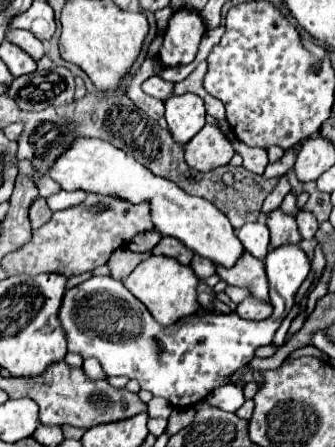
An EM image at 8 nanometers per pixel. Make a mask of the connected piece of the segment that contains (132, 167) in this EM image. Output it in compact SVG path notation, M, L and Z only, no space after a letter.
M77 137L73 147L69 147L69 151L65 151L65 155L57 159L57 163L53 163L49 175L65 191L83 189L87 193L119 197L129 203L147 201L151 209L151 221L161 235L179 239L193 253L217 265L231 267L231 263L235 263L237 257L241 257L243 253L243 247L235 235L235 229L231 227L229 219L213 203L201 197L187 195L173 181L153 175L147 167L143 167L131 155L113 147L111 143L105 143L101 139Z

